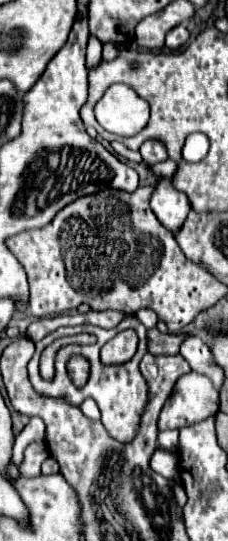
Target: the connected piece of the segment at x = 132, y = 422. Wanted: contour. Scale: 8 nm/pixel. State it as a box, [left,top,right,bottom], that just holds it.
[28,315,148,443]

